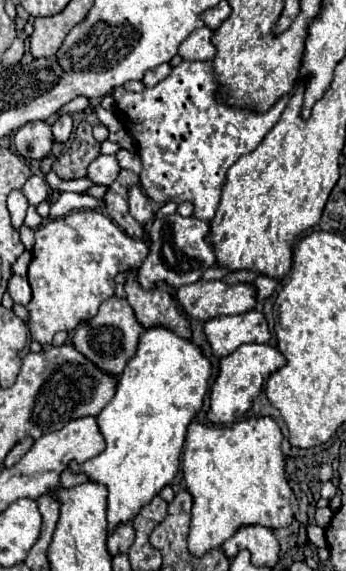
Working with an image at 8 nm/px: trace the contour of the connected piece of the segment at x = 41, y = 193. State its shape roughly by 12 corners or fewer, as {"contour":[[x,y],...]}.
{"contour":[[32,175],[22,193],[30,205],[48,199],[48,183],[42,175]]}

